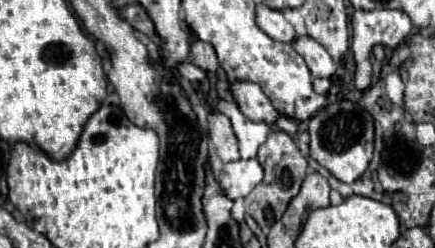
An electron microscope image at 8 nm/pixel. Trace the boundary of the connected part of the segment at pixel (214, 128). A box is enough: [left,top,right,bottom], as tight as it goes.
[208,113,238,163]

